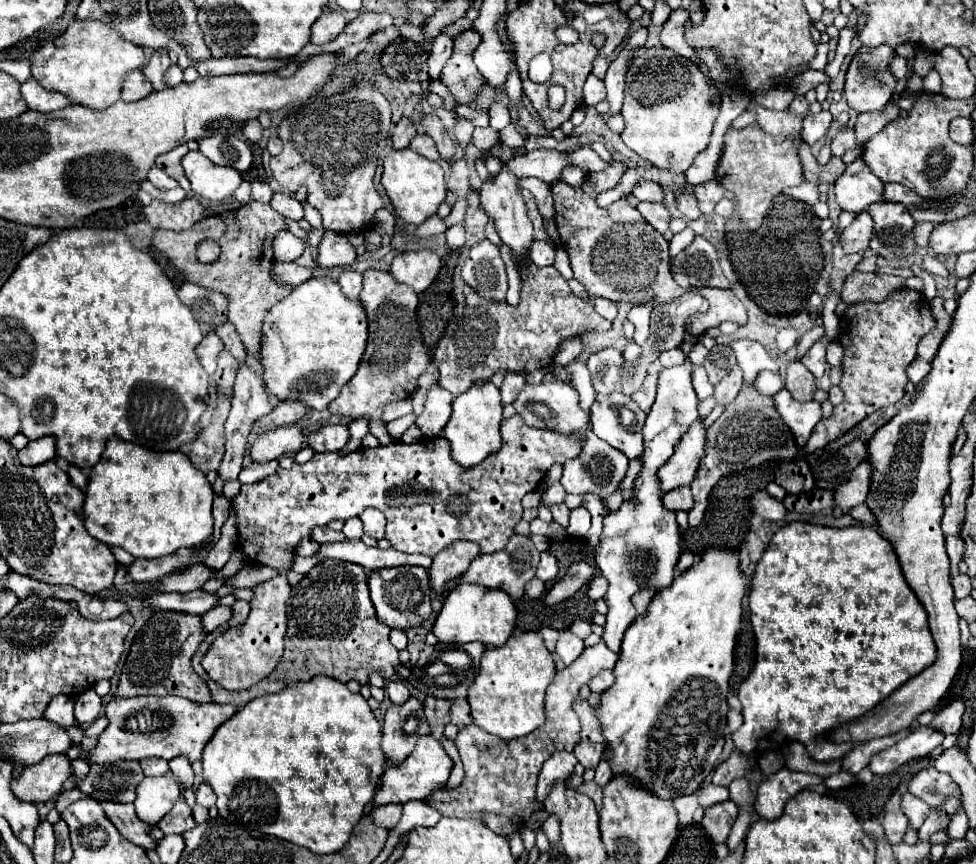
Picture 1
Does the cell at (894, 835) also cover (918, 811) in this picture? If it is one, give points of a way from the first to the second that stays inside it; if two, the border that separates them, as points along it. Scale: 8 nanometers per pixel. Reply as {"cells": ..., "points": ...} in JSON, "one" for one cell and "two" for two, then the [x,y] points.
{"cells":"two","points":[[907,790],[906,793],[902,795],[901,810],[907,816],[908,824]]}

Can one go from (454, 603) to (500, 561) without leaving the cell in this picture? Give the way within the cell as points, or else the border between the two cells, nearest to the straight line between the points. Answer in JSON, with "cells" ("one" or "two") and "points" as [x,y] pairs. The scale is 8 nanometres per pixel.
{"cells":"two","points":[[447,592],[450,592],[460,583],[480,584],[485,586],[485,588],[503,590],[503,592],[510,594],[514,601]]}

